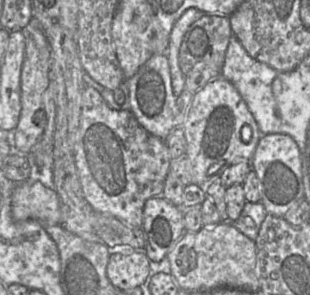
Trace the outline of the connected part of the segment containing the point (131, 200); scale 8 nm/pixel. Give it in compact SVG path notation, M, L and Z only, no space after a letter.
M86 86L82 94L73 158L83 196L92 209L111 215L133 228L141 228L143 225L145 202L149 198L162 196L171 160L164 139L145 130L130 110L111 109L100 93L90 86Z

